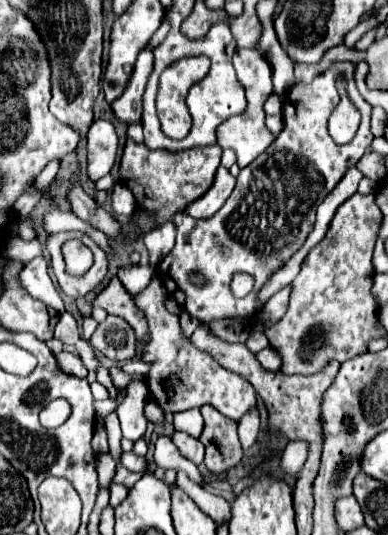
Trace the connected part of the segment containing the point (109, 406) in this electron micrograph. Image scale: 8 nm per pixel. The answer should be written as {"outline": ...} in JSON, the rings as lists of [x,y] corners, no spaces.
{"outline":[[[121,389],[116,399],[117,401],[104,401],[104,400],[95,401],[94,408],[96,409],[96,415],[106,417],[111,412],[116,411],[118,406],[124,400],[125,394],[126,389]]]}

